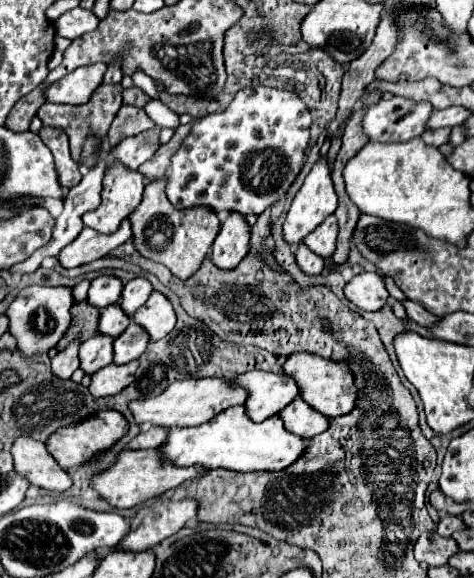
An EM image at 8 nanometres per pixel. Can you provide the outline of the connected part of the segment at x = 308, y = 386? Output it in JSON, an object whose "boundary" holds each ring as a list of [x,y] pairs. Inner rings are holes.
{"boundary":[[[293,353],[291,357],[287,357],[287,361],[283,363],[283,373],[293,377],[299,383],[301,389],[301,397],[319,413],[323,413],[329,419],[335,419],[339,415],[347,415],[349,411],[353,411],[355,401],[357,401],[357,387],[355,387],[355,379],[353,373],[349,371],[345,361],[331,361],[331,359],[323,359],[319,355],[313,353]]]}

